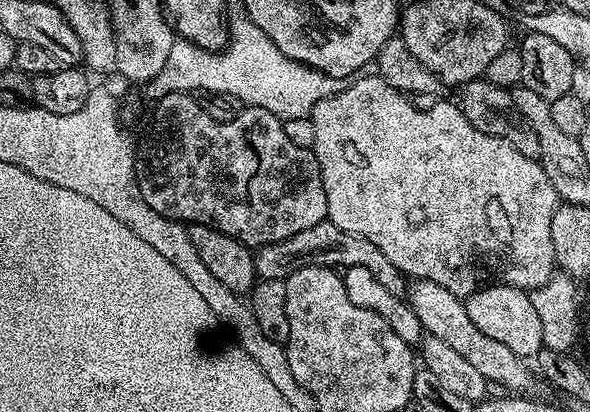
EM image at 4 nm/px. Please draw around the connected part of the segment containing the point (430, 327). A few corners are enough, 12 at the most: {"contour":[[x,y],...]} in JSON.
{"contour":[[412,279],[405,299],[426,335],[453,346],[492,385],[527,392],[513,350],[481,334],[466,303]]}

